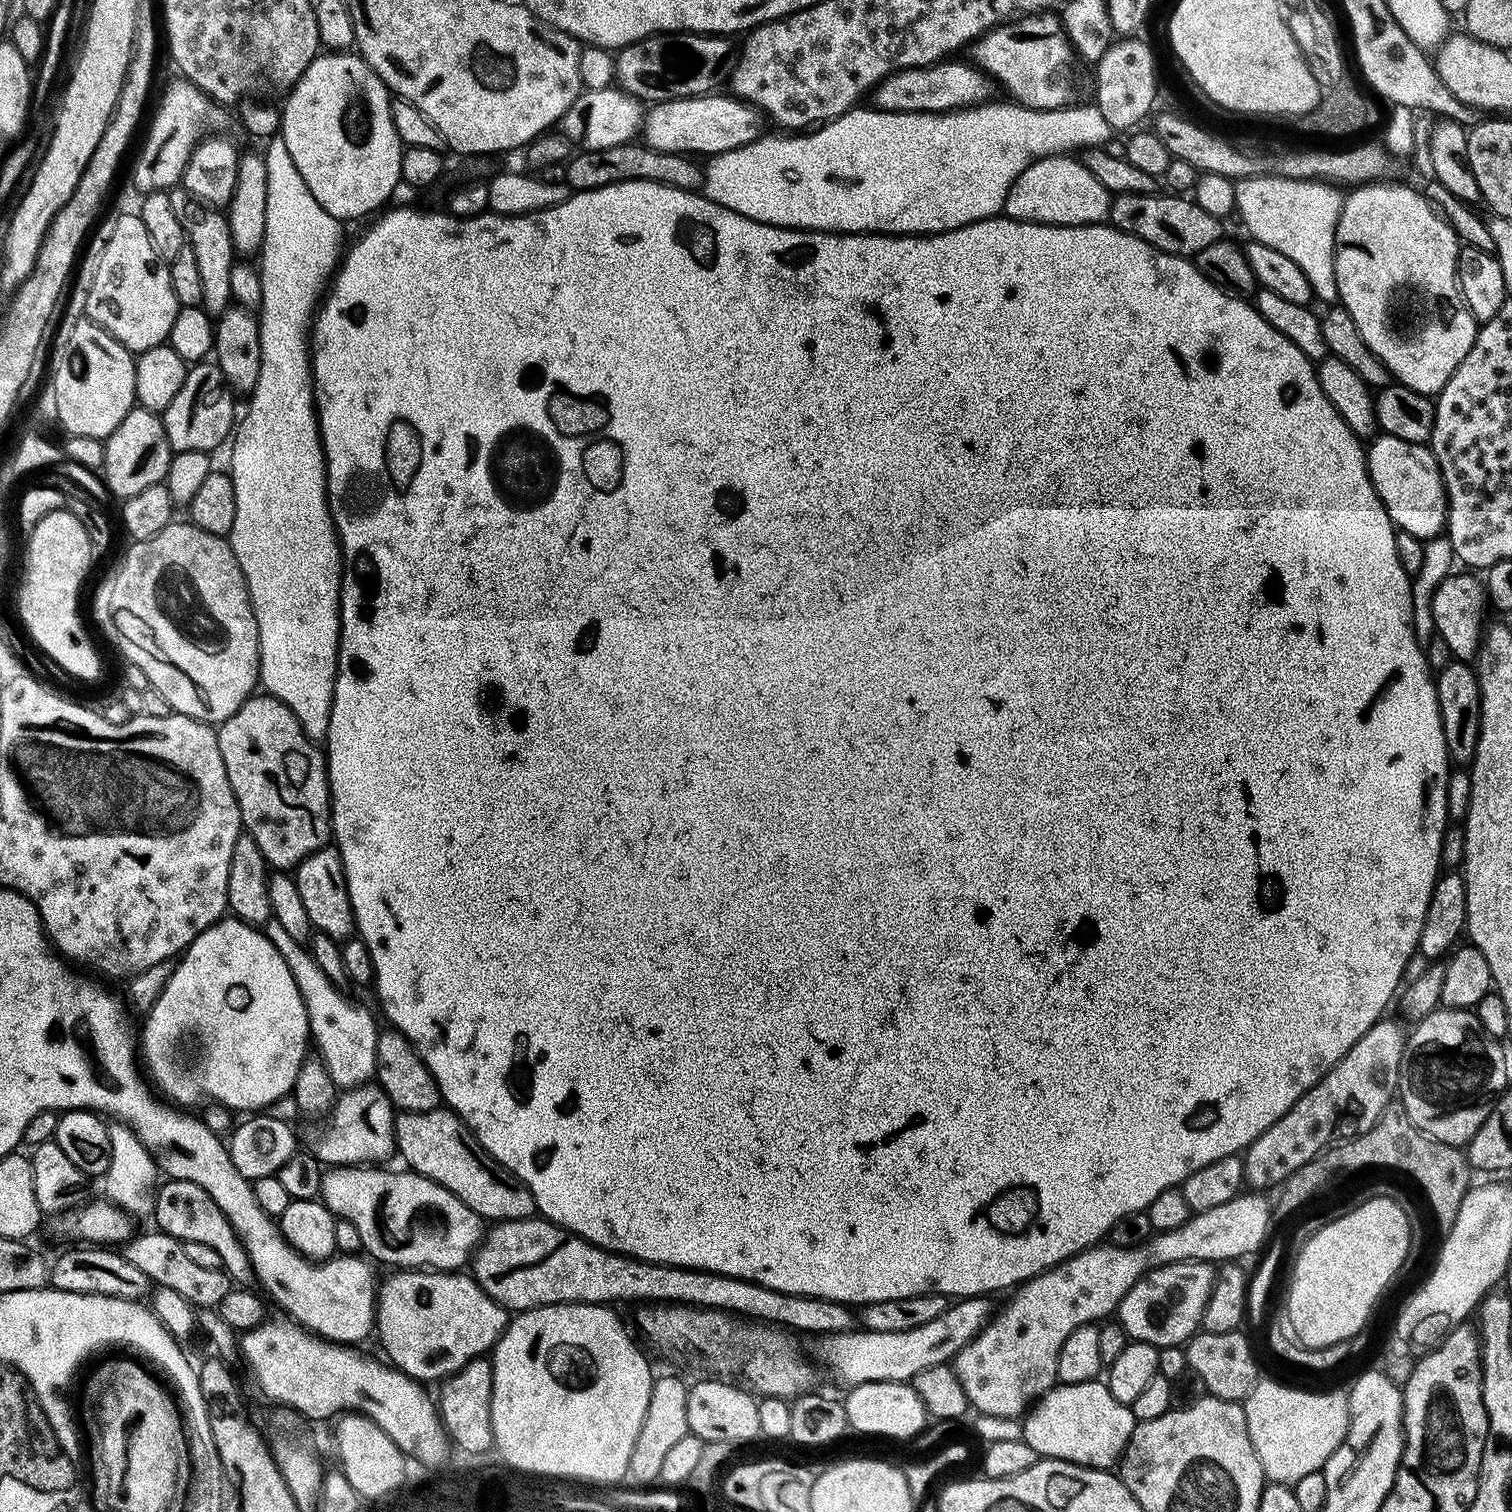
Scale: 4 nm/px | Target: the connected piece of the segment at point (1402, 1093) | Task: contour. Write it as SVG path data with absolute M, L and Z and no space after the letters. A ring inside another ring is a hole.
M1441 1006L1426 1018L1415 1021L1413 1028L1416 1029L1413 1032L1411 1029L1407 1035L1404 1060L1400 1063L1399 1103L1419 1132L1452 1148L1463 1149L1474 1134L1478 1134L1482 1122L1490 1118L1497 1100L1509 1087L1508 1060L1504 1057L1502 1043L1483 1028L1475 1011L1466 1008Z

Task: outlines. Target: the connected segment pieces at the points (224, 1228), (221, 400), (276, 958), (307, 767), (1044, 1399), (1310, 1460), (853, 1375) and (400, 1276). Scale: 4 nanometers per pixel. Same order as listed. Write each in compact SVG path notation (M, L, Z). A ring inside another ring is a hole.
M161 1183L155 1189L155 1227L166 1235L183 1241L184 1244L210 1246L210 1250L214 1250L218 1254L223 1270L237 1285L251 1285L256 1280L256 1271L234 1226L230 1226L226 1214L222 1214L222 1210L218 1210L218 1202L214 1202L214 1198L210 1198L210 1194L206 1194L206 1190L202 1190L202 1186L197 1184L164 1183L168 1184Z
M215 362L193 363L186 374L186 382L182 382L182 390L178 390L178 394L174 394L174 402L170 402L170 406L165 408L162 413L166 438L170 442L173 453L186 450L215 453L215 448L224 439L226 439L225 441L229 439L234 428L234 421L237 419L236 404L232 399L234 399L234 393L228 383L224 381L222 370Z
M221 918L210 925L194 943L188 945L186 951L179 957L161 996L143 1017L144 1033L141 1031L138 1036L138 1052L155 1091L161 1097L171 1101L173 1105L196 1104L204 1095L208 1095L213 1096L218 1103L225 1104L228 1108L237 1108L238 1111L242 1112L241 1114L248 1114L253 1110L264 1110L275 1100L283 1101L293 1091L295 1079L298 1078L301 1061L296 1060L296 1008L298 1012L296 983L290 974L290 966L286 966L284 956L278 954L276 947L268 941L268 937L259 927L244 924L235 918ZM184 1044L189 1048L189 1052L185 1056Z
M253 694L248 701L242 705L230 718L226 718L218 726L216 733L218 740L218 750L222 754L222 762L226 766L226 778L230 778L230 786L234 790L234 798L238 802L240 811L240 823L243 831L252 836L258 842L265 860L276 870L292 870L297 864L301 864L310 854L314 854L319 848L325 847L333 839L332 834L332 814L330 811L330 793L328 790L328 761L325 753L320 752L311 744L309 733L305 725L301 724L296 718L295 712L284 703L283 700L276 699L271 694Z
M1099 1379L1087 1380L1085 1384L1060 1384L1054 1386L1048 1392L1045 1392L1039 1400L1036 1401L1034 1407L1023 1417L1023 1440L1034 1449L1037 1457L1047 1458L1050 1460L1065 1460L1066 1462L1074 1462L1075 1464L1081 1464L1087 1468L1102 1468L1105 1470L1111 1469L1113 1465L1119 1461L1120 1457L1124 1455L1124 1448L1128 1444L1130 1434L1136 1429L1137 1421L1134 1418L1131 1407L1122 1402L1118 1402L1118 1398L1114 1398L1114 1394L1110 1394L1107 1383L1101 1382Z
M1261 1379L1243 1405L1250 1442L1258 1454L1265 1477L1273 1484L1295 1486L1300 1478L1306 1478L1306 1474L1321 1471L1348 1433L1348 1397L1343 1391L1303 1392L1300 1388L1287 1388L1276 1380Z
M969 1296L949 1303L938 1318L930 1318L923 1326L914 1326L909 1332L882 1334L867 1330L825 1335L819 1341L820 1354L832 1376L843 1386L855 1386L866 1382L908 1382L930 1366L948 1364L983 1330L994 1315L988 1296Z
M396 1270L393 1276L383 1277L376 1298L375 1335L380 1335L383 1355L390 1361L391 1367L399 1368L411 1380L425 1382L436 1380L443 1382L458 1370L462 1370L471 1360L481 1359L491 1353L500 1335L508 1327L509 1313L482 1286L478 1286L471 1275L435 1270Z

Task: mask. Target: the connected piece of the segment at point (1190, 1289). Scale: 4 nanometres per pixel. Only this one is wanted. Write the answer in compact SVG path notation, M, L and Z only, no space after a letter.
M1183 1260L1150 1268L1122 1298L1118 1323L1129 1341L1137 1340L1167 1350L1175 1344L1187 1345L1201 1331L1206 1302L1216 1285L1217 1269L1202 1260Z

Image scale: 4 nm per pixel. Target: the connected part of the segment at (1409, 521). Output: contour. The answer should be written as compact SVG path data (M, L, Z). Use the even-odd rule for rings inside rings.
M1380 434L1367 445L1366 455L1368 473L1372 479L1374 490L1380 495L1380 501L1384 503L1388 517L1391 518L1397 529L1414 534L1423 541L1441 535L1448 523L1448 496L1444 493L1444 479L1431 447L1414 442L1402 442L1402 438Z

